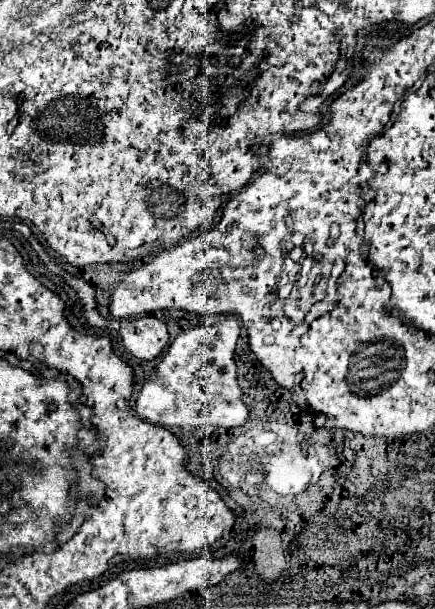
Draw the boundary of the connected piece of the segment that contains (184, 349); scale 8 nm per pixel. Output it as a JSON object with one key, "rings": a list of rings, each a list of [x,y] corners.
{"rings":[[[234,315],[207,316],[205,322],[181,333],[168,348],[162,361],[156,367],[156,375],[150,377],[136,399],[136,413],[162,427],[180,427],[182,429],[203,429],[205,427],[238,427],[248,419],[248,407],[242,403],[242,391],[236,385],[236,365],[232,359],[232,351],[236,347],[236,339],[240,335],[240,325]]]}

